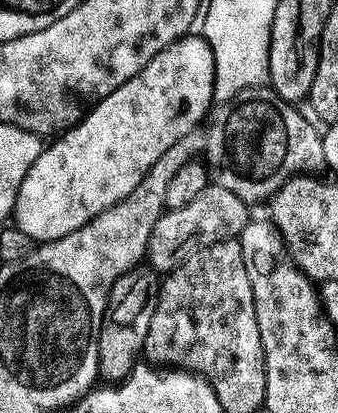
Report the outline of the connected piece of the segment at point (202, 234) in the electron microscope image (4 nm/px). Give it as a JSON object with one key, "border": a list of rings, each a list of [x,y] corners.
{"border":[[[213,183],[207,185],[204,191],[200,191],[200,195],[196,195],[196,199],[192,199],[192,203],[184,203],[184,207],[162,212],[148,239],[146,257],[149,266],[165,275],[202,246],[212,241],[233,241],[241,237],[244,227],[252,220],[250,209],[247,201],[240,199],[240,195],[232,195],[228,187]]]}

